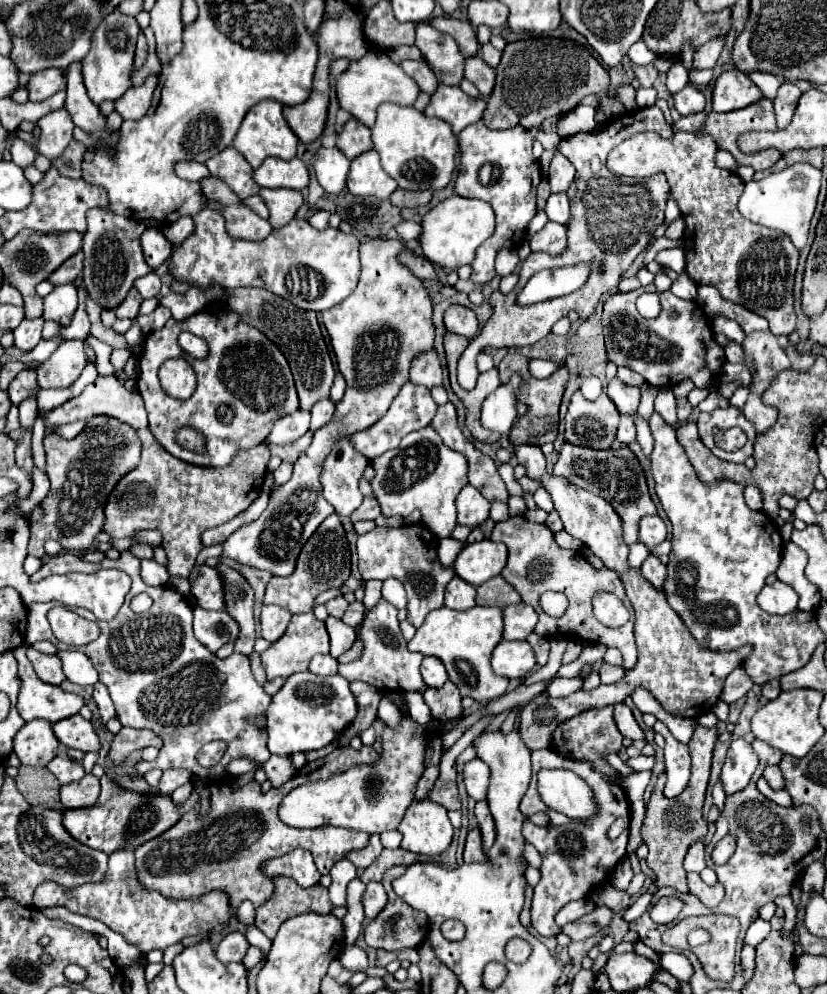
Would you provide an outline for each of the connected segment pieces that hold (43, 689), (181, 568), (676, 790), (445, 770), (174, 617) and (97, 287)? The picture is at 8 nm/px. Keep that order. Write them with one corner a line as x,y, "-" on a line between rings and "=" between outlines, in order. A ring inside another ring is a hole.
23,644
13,652
13,656
19,662
21,690
19,690
17,710
21,718
25,722
35,718
57,722
61,718
69,718
77,714
79,708
83,706
83,698
71,692
63,692
59,686
41,682
27,658
27,648
29,644
=
149,428
137,430
137,435
142,445
141,462
123,476
111,492
105,506
107,520
103,530
111,538
135,536
139,530
161,532
161,544
169,558
169,576
189,578
195,568
195,558
203,548
201,534
207,528
215,528
235,518
261,494
271,454
265,444
259,444
253,450
237,452
229,466
205,468
181,462
167,450
161,450
=
657,722
653,728
657,734
665,738
665,784
664,795
668,798
677,797
687,788
691,775
691,757
687,745
677,742
669,728
663,722
-
685,750
685,752
683,752
=
485,718
485,720
477,722
475,726
471,726
471,728
461,736
461,740
459,740
449,752
443,754
441,764
439,764
441,774
439,774
439,778
437,778
435,786
433,786
433,790
429,790
429,794
427,794
429,800
433,800
433,802
445,806
447,810
461,810
461,796
459,796
459,792
457,792
455,758
487,728
489,720
491,720
491,718
=
125,550
121,552
119,560
91,564
75,552
63,552
45,560
41,570
35,572
31,580
39,582
51,574
67,572
89,574
101,568
117,568
127,572
133,584
129,596
125,598
125,606
121,606
117,616
111,622
99,622
99,638
93,644
81,646
79,650
89,656
93,666
97,666
99,682
107,686
119,722
131,728
149,728
165,742
154,761
142,760
138,764
138,772
145,774
152,769
189,768
195,774
195,744
201,740
227,742
223,760
209,768
217,780
225,776
225,766
233,758
249,756
257,762
269,760
271,752
267,750
265,730
257,728
247,718
265,714
271,696
267,696
261,684
255,682
249,668
249,658
243,654
231,654
229,658
221,660
199,640
195,640
193,610
187,608
183,596
169,584
147,586
139,576
139,558
-
139,592
147,592
153,598
153,606
145,614
133,614
129,608
129,600
=
93,208
87,212
87,232
83,234
83,248
81,248
85,254
83,284
87,288
89,298
95,300
101,308
105,310
117,308
131,290
133,280
151,272
141,250
141,234
145,232
145,228
147,228
145,222
121,218
113,214
113,210
-
95,228
99,228
99,232
95,232

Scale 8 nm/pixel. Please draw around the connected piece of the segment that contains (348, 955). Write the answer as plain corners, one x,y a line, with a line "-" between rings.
347,944
343,948
343,952
337,958
341,962
343,968
347,968
349,972
365,972
369,968
369,958
367,952
363,948
359,948
357,944

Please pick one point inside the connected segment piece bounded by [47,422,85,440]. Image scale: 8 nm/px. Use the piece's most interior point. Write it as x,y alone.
72,430

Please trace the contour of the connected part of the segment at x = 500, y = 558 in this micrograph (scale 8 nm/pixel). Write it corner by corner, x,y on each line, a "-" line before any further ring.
481,540
475,544
467,544
453,568
459,578
473,586
481,586
489,578
501,574
503,566
507,564
507,546
493,542
493,540

